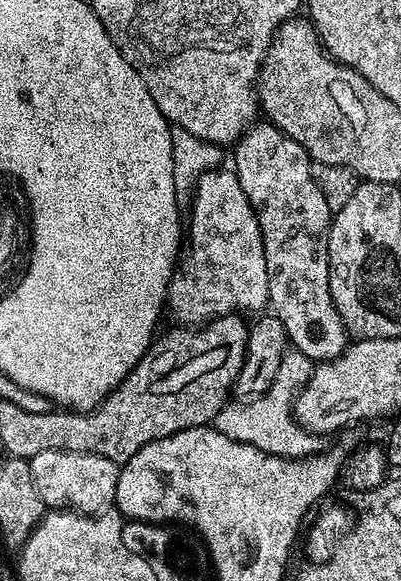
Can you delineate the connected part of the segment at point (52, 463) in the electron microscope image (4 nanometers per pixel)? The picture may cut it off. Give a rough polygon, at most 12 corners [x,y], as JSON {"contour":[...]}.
{"contour":[[36,453],[28,462],[47,508],[114,507],[120,467],[108,457]]}

